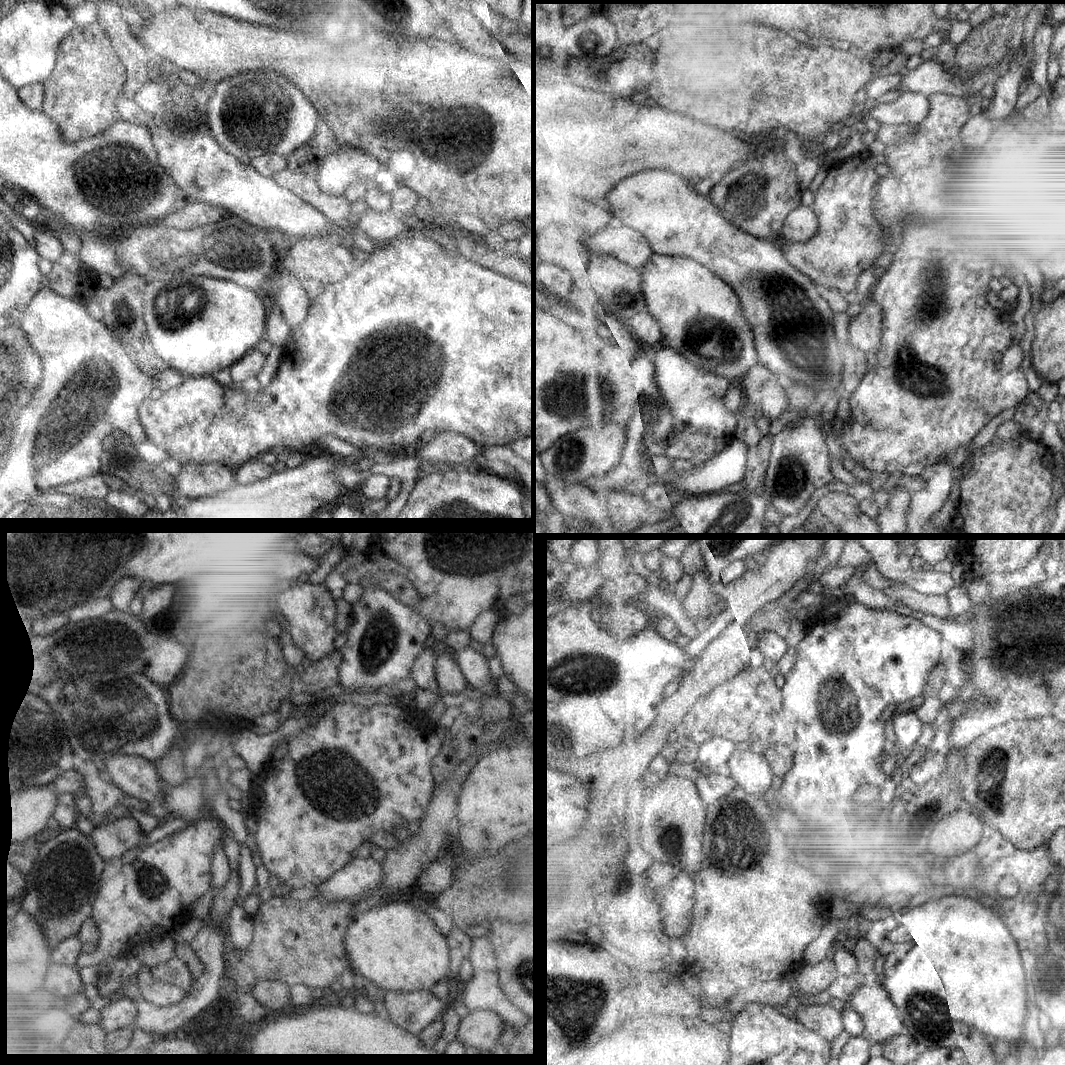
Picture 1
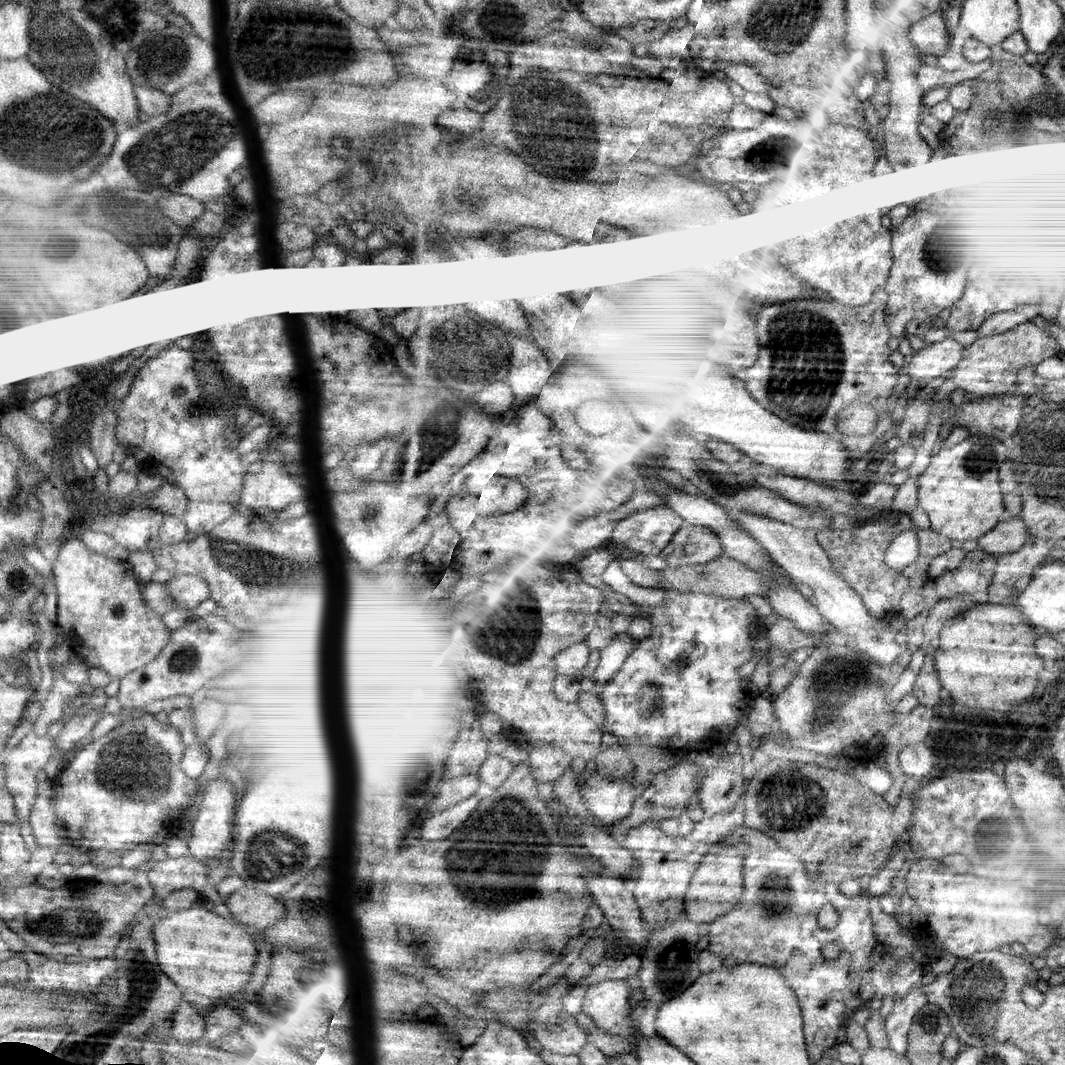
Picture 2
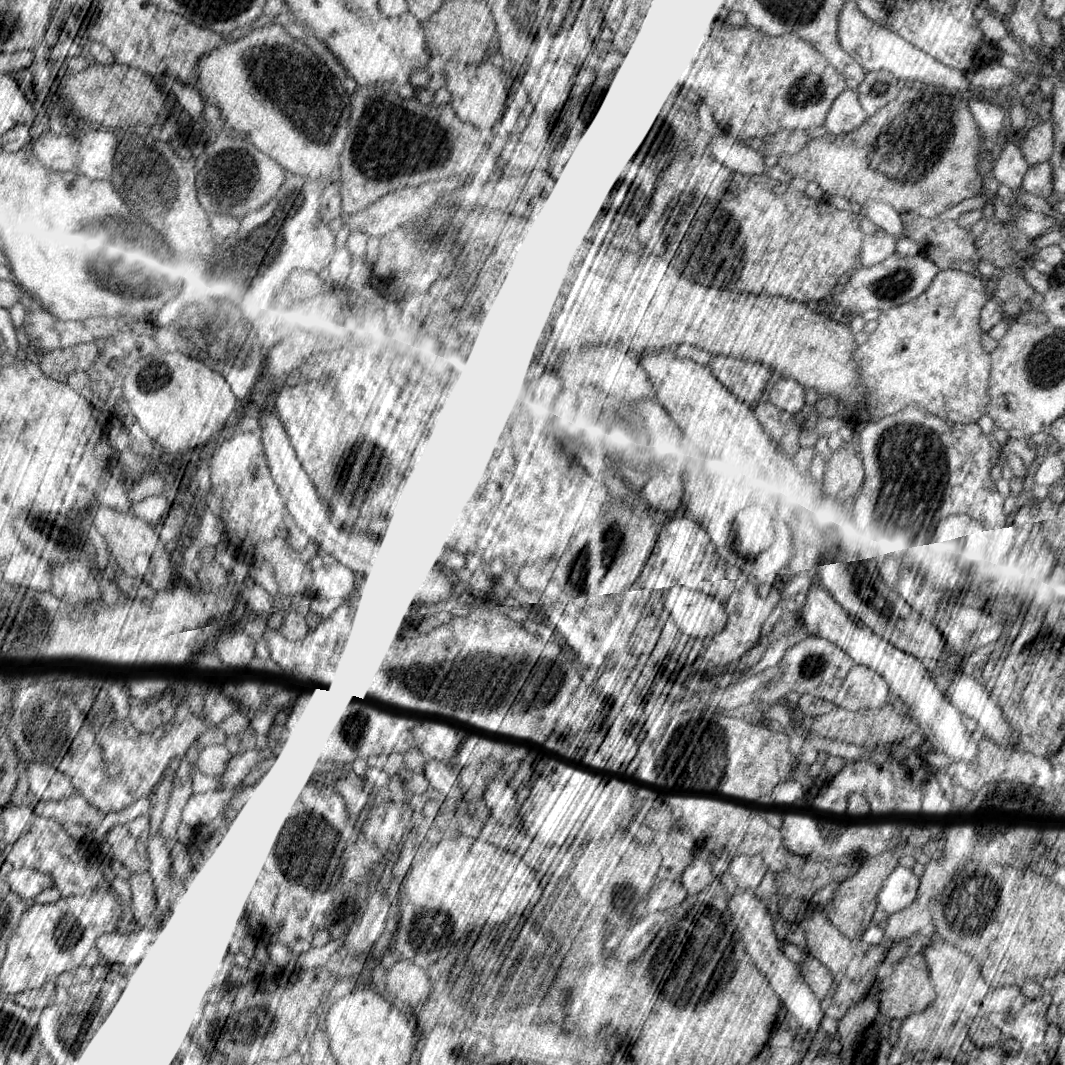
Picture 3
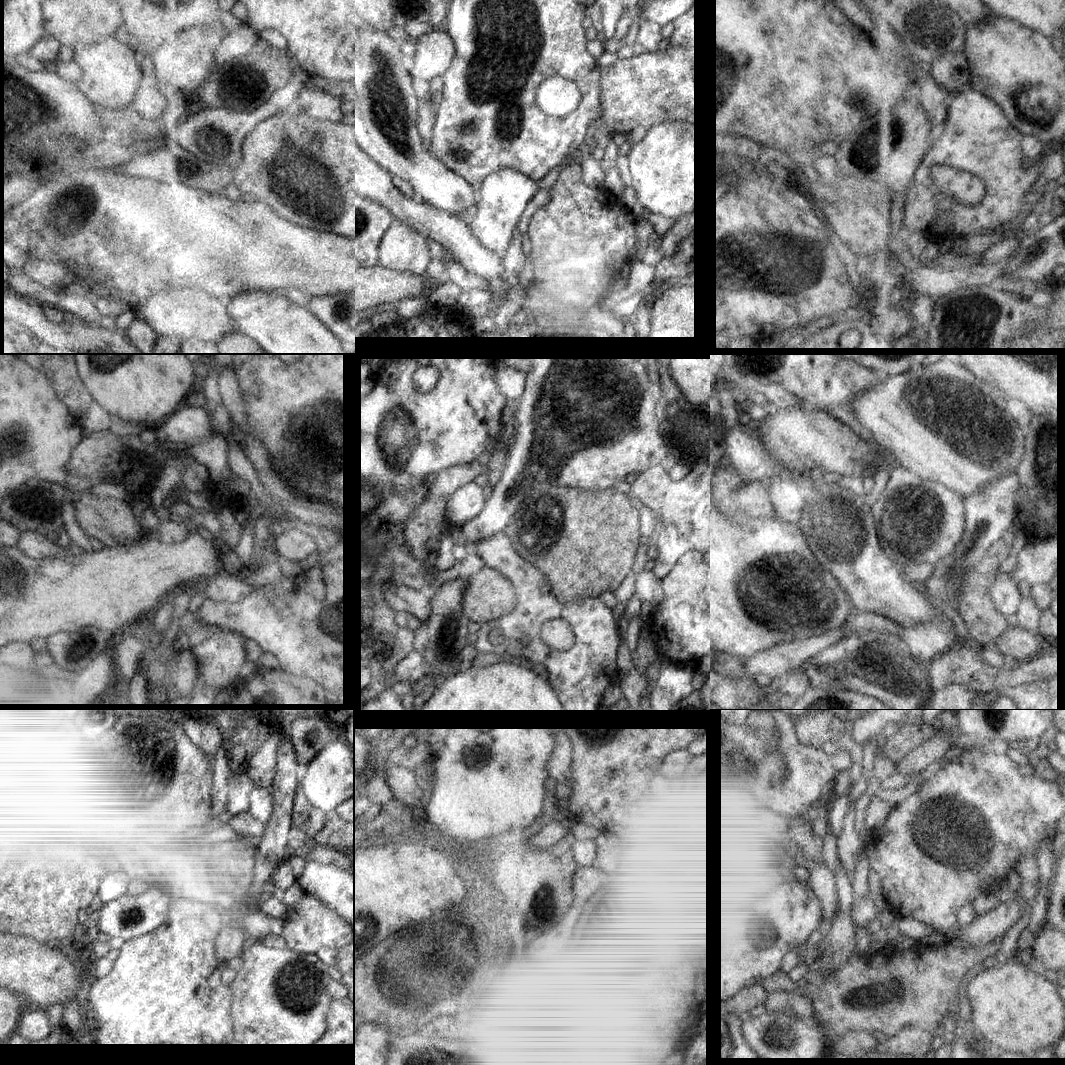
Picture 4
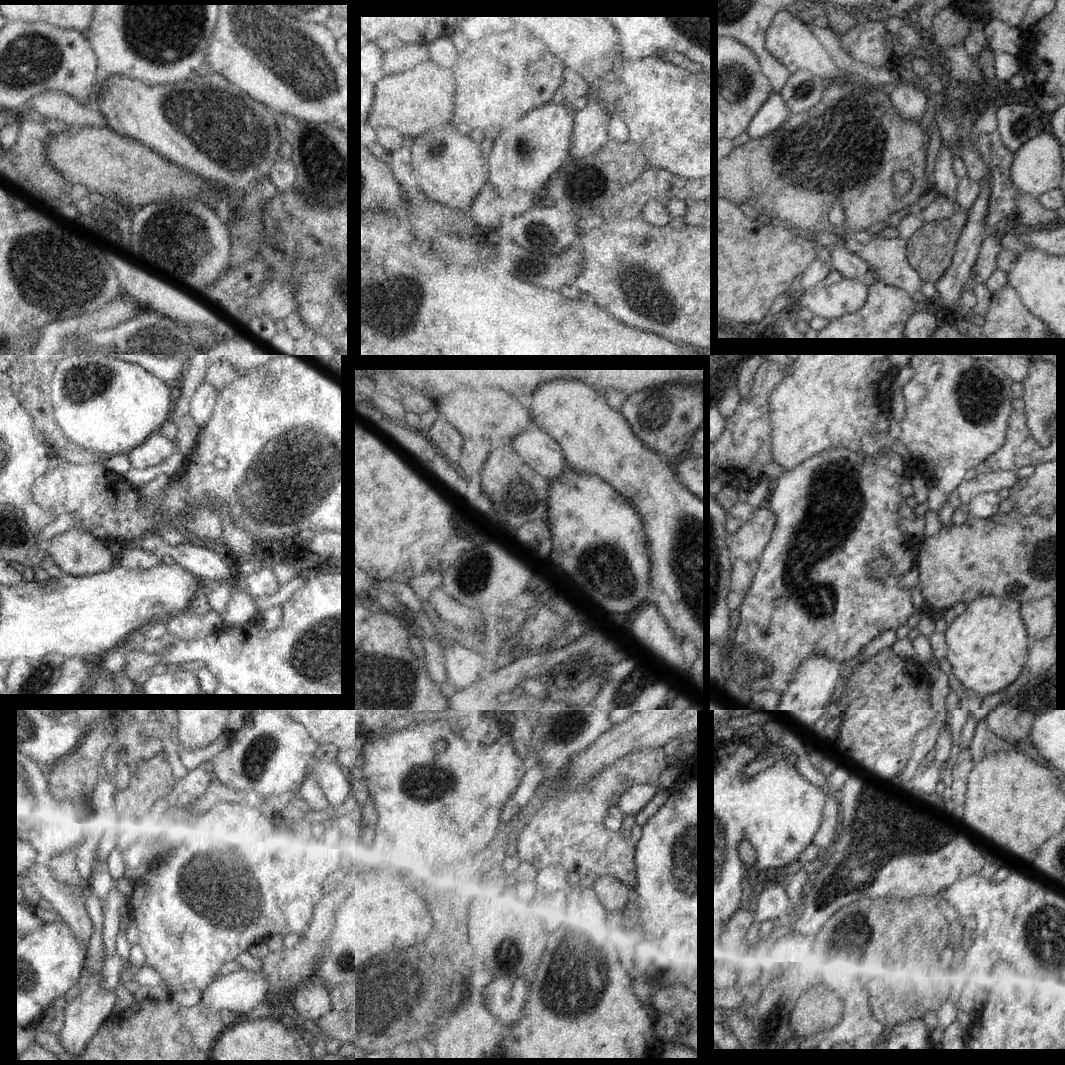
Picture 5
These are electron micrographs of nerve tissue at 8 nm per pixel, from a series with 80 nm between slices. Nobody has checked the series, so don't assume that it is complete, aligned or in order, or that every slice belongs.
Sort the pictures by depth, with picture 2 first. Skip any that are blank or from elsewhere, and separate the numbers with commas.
2, 3, 4, 5, 1

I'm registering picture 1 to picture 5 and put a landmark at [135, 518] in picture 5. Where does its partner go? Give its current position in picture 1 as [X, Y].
[245, 432]

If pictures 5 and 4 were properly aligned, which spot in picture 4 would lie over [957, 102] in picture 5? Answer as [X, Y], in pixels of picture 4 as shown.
[250, 716]

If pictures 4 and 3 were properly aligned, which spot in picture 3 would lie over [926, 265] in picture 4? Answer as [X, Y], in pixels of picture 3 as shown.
[663, 690]

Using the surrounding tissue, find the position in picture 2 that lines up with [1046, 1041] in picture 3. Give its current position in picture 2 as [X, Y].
[866, 944]

